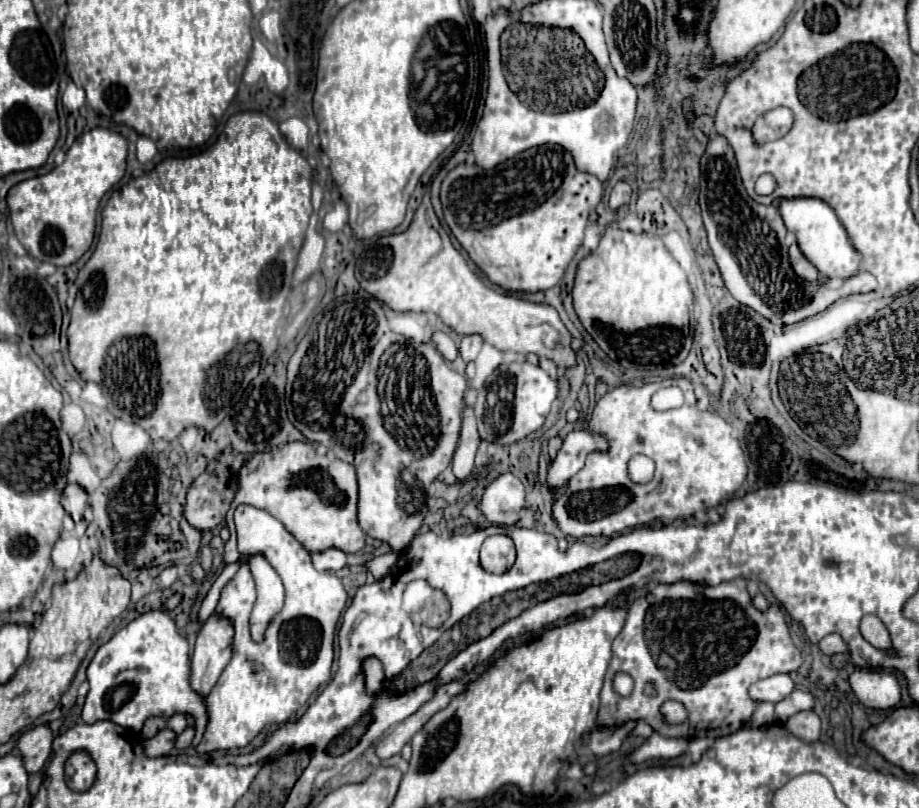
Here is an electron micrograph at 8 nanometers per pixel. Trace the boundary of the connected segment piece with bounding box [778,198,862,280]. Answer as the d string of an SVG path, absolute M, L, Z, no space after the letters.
M818 198L782 200L778 206L778 212L780 212L786 228L790 232L794 232L802 254L820 270L822 276L826 276L828 280L832 280L832 278L846 280L860 272L860 264L862 264L860 252L852 246L848 232L844 230L836 212L826 202L820 202Z

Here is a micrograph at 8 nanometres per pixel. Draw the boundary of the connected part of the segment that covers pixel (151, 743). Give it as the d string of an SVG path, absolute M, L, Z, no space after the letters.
M164 728L154 738L144 740L144 752L146 752L146 756L152 756L152 758L166 756L174 748L174 740L176 740L176 734L172 730Z

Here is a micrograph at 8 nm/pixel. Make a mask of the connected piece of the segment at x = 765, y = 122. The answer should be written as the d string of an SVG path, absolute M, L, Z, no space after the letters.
M776 108L760 116L754 124L754 138L758 142L776 140L776 134L786 134L794 124L794 114L788 108Z

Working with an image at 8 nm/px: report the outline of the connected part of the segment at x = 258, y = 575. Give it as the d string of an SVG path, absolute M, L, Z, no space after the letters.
M261 554L249 558L248 564L253 575L257 599L250 618L250 632L252 640L260 642L262 634L266 632L268 624L274 620L274 616L282 610L284 604L284 586L280 576L274 572L274 568L266 562Z

